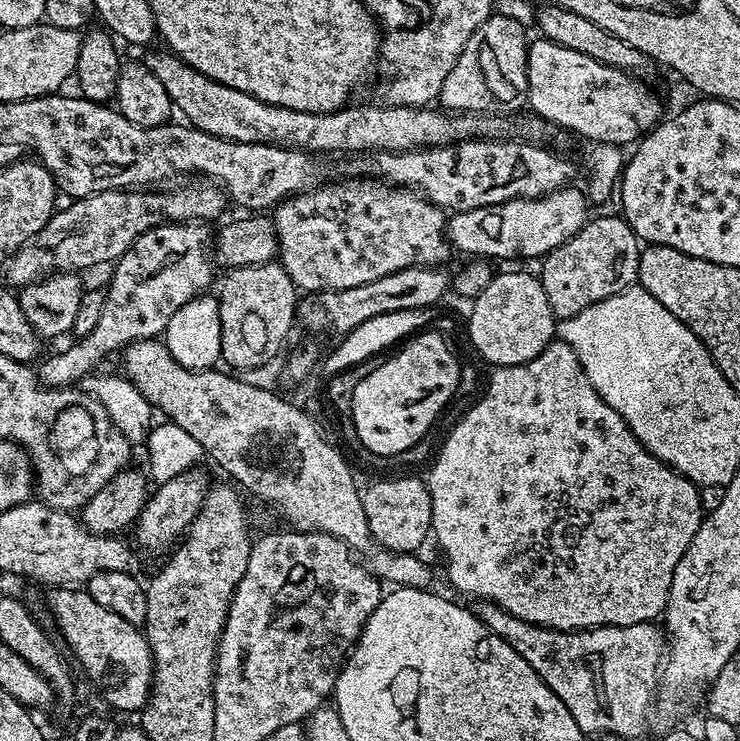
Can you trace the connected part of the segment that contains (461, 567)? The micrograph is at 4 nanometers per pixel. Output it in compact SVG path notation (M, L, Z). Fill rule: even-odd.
M553 339L551 344L542 350L542 354L538 354L530 362L525 364L506 364L495 369L496 372L488 380L488 389L484 392L484 397L457 422L452 428L452 433L444 440L444 445L440 448L440 453L436 456L436 461L432 464L432 469L426 475L426 483L428 485L428 493L430 494L430 510L432 511L432 530L431 535L436 536L436 544L440 547L440 552L444 555L444 568L448 571L448 580L461 592L464 596L480 596L481 601L496 604L502 610L506 610L510 614L514 614L514 618L522 618L531 624L537 624L539 628L553 628L554 630L562 630L563 632L582 632L590 628L601 628L602 626L614 626L621 628L622 626L634 626L635 624L651 624L659 621L663 617L665 608L668 607L668 599L670 598L670 586L674 578L674 570L678 566L678 562L682 558L682 554L686 554L686 546L690 546L690 542L694 538L694 534L698 530L702 519L702 511L700 512L700 495L701 489L689 482L682 474L678 474L669 466L664 464L654 454L650 454L642 446L642 442L638 442L638 438L630 430L630 426L626 426L626 422L619 414L610 406L606 406L603 398L596 393L594 386L590 386L590 378L586 378L586 374L582 370L582 362L578 362L578 358L574 354L574 350L570 350L570 346L566 346L563 340Z

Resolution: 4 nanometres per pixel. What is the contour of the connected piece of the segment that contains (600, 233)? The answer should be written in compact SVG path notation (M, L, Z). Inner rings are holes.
M593 215L574 238L543 257L545 270L540 276L540 285L546 290L546 299L550 301L550 310L557 321L570 318L586 310L586 306L594 306L594 302L602 302L633 287L638 280L641 251L641 241L637 240L623 215Z

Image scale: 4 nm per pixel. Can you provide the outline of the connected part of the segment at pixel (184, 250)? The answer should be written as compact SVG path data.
M165 222L142 234L122 254L116 268L112 272L112 281L104 292L102 318L98 318L98 326L90 330L90 334L79 337L69 348L56 352L53 356L45 355L39 361L38 375L41 384L48 388L70 388L79 385L84 377L93 375L94 370L111 352L119 353L134 343L135 340L155 340L167 332L169 324L184 307L191 305L197 296L203 296L212 284L212 268L214 260L210 255L210 228L204 222Z

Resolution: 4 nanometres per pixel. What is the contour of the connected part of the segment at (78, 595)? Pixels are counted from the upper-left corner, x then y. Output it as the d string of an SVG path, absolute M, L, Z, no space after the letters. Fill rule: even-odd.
M56 586L48 596L48 608L56 619L56 628L60 631L59 639L68 643L74 659L80 663L82 671L88 675L88 680L100 691L100 696L112 708L120 712L139 713L148 703L148 696L152 692L152 651L148 645L148 638L137 625L126 622L126 618L118 618L114 610L106 610L99 602L90 598L87 590L77 590L72 586Z

